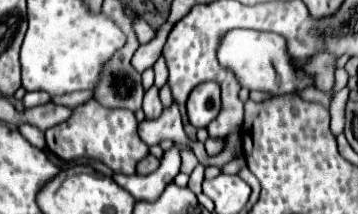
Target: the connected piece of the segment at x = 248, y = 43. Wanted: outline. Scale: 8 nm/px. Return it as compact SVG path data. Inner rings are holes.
M234 29L234 33L224 35L224 41L218 49L218 61L220 65L232 69L240 85L248 87L250 91L258 89L258 91L268 91L272 95L284 95L284 93L296 93L298 89L312 85L312 81L308 81L308 77L304 77L302 71L292 69L284 39L276 33Z

